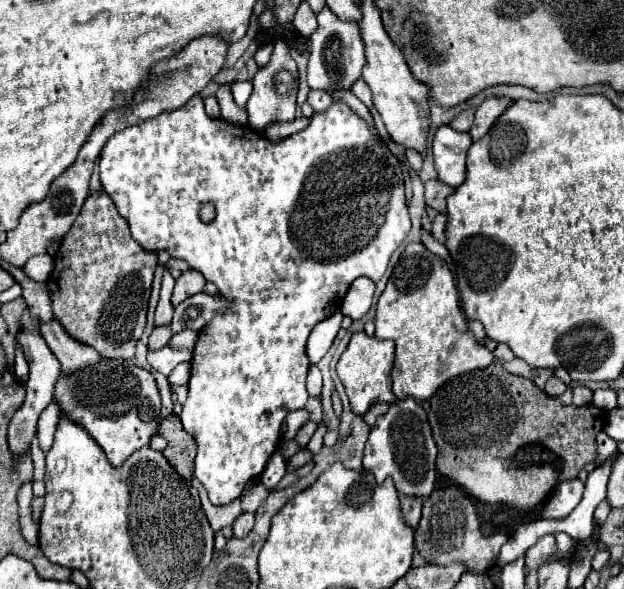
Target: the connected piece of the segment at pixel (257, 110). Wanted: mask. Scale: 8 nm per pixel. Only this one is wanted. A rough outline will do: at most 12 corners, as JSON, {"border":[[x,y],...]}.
{"border":[[276,41],[252,79],[248,125],[294,121],[298,69]]}

